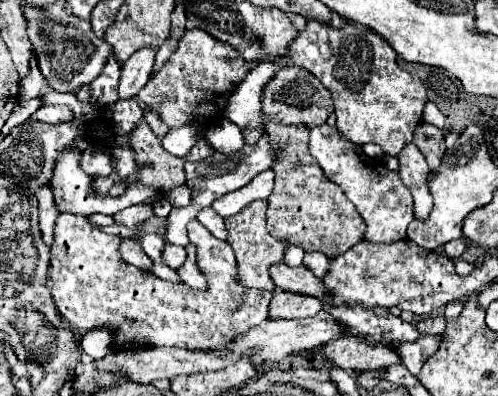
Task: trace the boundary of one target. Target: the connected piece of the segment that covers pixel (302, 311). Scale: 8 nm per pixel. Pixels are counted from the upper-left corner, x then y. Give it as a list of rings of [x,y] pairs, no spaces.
[[[273,292],[269,302],[269,318],[271,320],[293,320],[293,318],[309,318],[319,312],[319,302],[307,296],[295,296],[291,292]]]

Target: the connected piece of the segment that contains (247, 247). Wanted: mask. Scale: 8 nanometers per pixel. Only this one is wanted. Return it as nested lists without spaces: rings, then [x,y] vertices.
[[[255,200],[251,202],[251,210],[241,210],[239,214],[225,218],[225,226],[227,226],[227,242],[231,244],[233,252],[235,252],[235,260],[237,260],[237,282],[243,284],[245,288],[259,288],[259,290],[269,290],[273,292],[275,284],[271,280],[269,268],[273,264],[283,262],[285,256],[285,248],[283,242],[275,240],[267,228],[265,228],[265,210],[267,210],[267,200]]]

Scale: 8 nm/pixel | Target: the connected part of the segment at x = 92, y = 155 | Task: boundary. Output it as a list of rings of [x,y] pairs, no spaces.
[[[88,148],[83,152],[81,160],[79,160],[79,166],[85,174],[89,174],[91,178],[95,176],[111,176],[111,155],[107,150],[100,150],[95,148]]]

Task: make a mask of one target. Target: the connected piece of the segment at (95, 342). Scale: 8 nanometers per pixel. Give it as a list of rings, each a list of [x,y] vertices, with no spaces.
[[[96,328],[87,332],[82,341],[81,346],[84,352],[92,357],[95,361],[103,358],[111,348],[111,334],[109,328]]]

